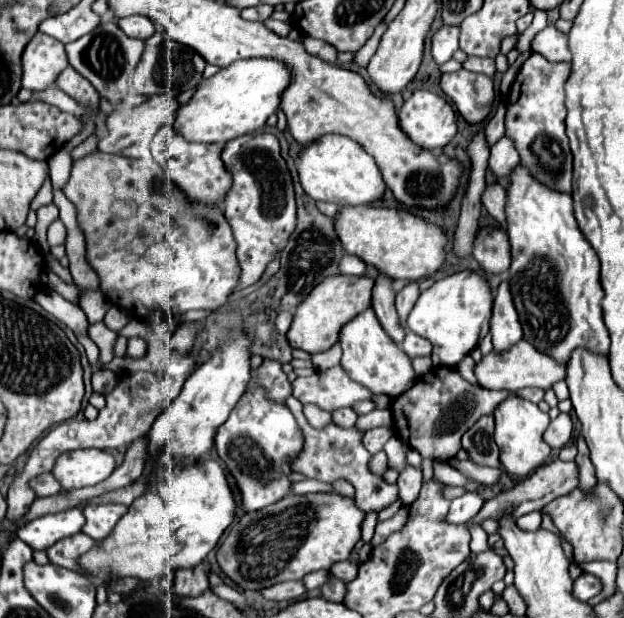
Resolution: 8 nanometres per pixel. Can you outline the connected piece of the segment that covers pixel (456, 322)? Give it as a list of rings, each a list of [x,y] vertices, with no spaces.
[[[467,269],[453,273],[435,281],[429,289],[425,289],[419,299],[415,301],[411,313],[407,315],[405,327],[419,337],[425,337],[433,345],[433,363],[435,367],[453,367],[465,355],[477,347],[479,339],[487,335],[489,321],[491,321],[491,307],[493,295],[487,281],[477,275],[469,273]]]

